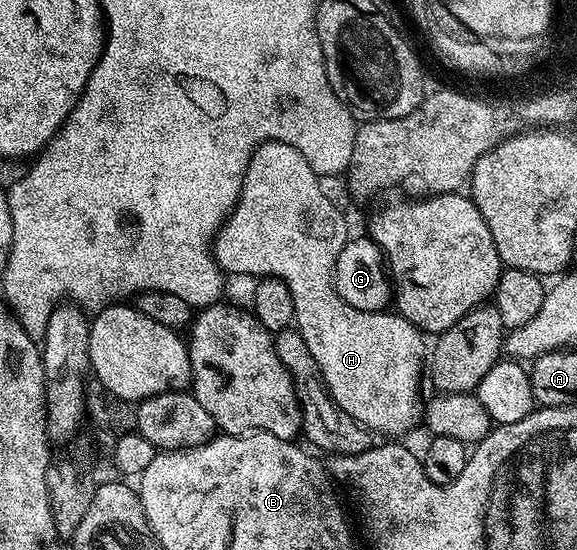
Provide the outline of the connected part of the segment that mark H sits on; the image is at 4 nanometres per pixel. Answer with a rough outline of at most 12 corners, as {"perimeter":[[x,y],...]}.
{"perimeter":[[302,151],[252,152],[211,242],[225,274],[290,287],[338,407],[400,439],[425,334],[332,282],[350,239]]}

